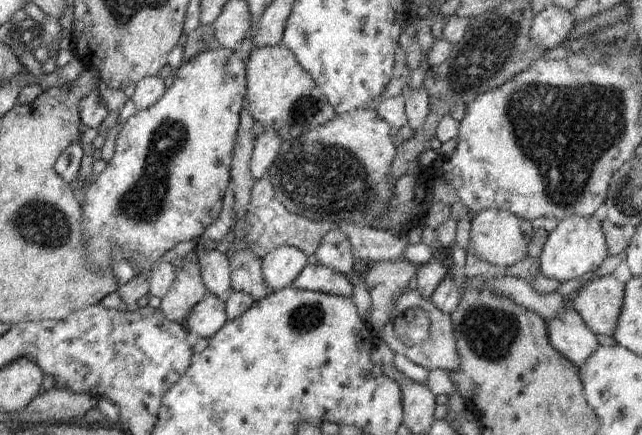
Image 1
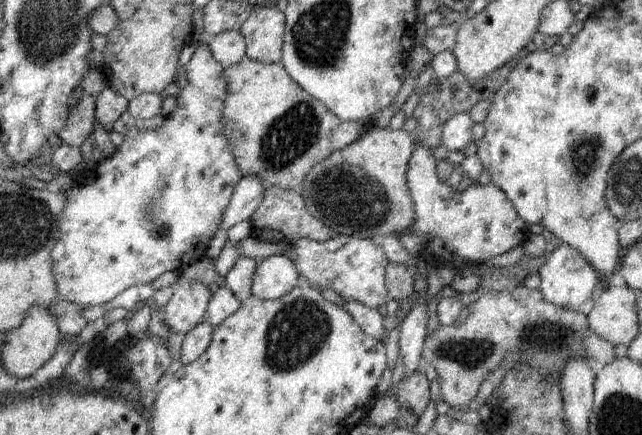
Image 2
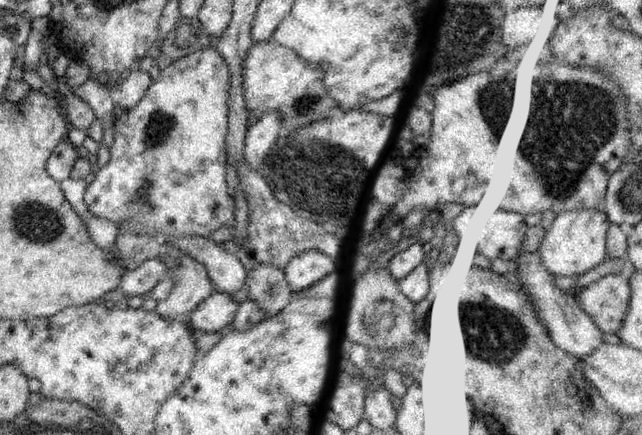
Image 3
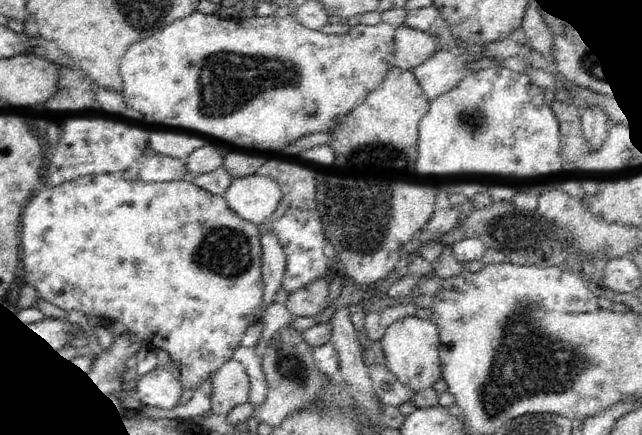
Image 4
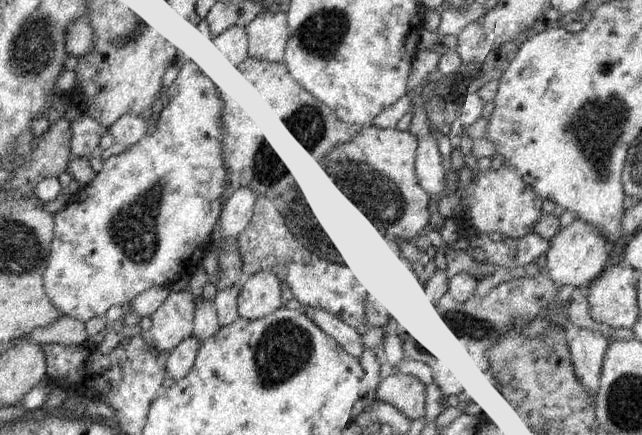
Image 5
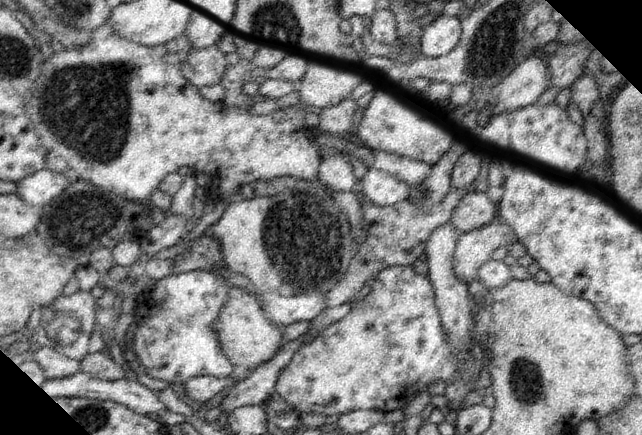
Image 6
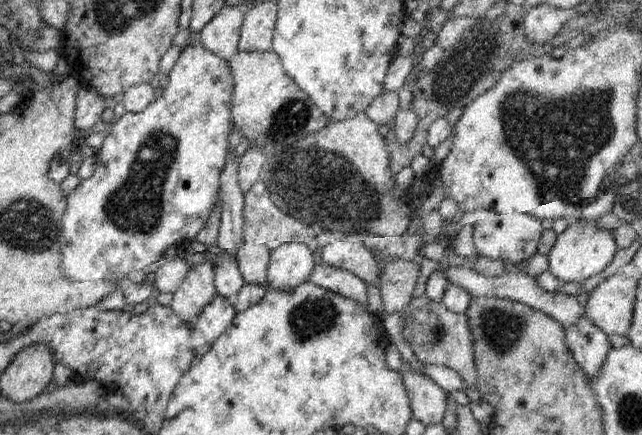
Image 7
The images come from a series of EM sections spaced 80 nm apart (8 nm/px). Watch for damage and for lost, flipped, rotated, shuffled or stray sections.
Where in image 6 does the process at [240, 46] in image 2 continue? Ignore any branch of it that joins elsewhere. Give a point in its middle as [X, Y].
[247, 423]

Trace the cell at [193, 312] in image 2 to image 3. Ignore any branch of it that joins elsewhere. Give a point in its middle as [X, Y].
[191, 287]

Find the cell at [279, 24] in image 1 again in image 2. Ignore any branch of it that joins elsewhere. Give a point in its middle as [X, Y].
[263, 32]

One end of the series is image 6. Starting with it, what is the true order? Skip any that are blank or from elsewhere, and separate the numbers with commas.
6, 3, 1, 7, 4, 5, 2

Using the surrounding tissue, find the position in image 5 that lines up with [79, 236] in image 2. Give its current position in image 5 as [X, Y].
[65, 258]

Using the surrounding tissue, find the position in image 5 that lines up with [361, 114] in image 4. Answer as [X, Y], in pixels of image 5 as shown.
[238, 133]

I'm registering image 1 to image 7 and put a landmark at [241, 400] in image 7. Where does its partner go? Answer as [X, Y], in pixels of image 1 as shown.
[231, 402]

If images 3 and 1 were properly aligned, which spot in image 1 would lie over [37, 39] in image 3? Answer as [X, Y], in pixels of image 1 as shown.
[57, 43]

